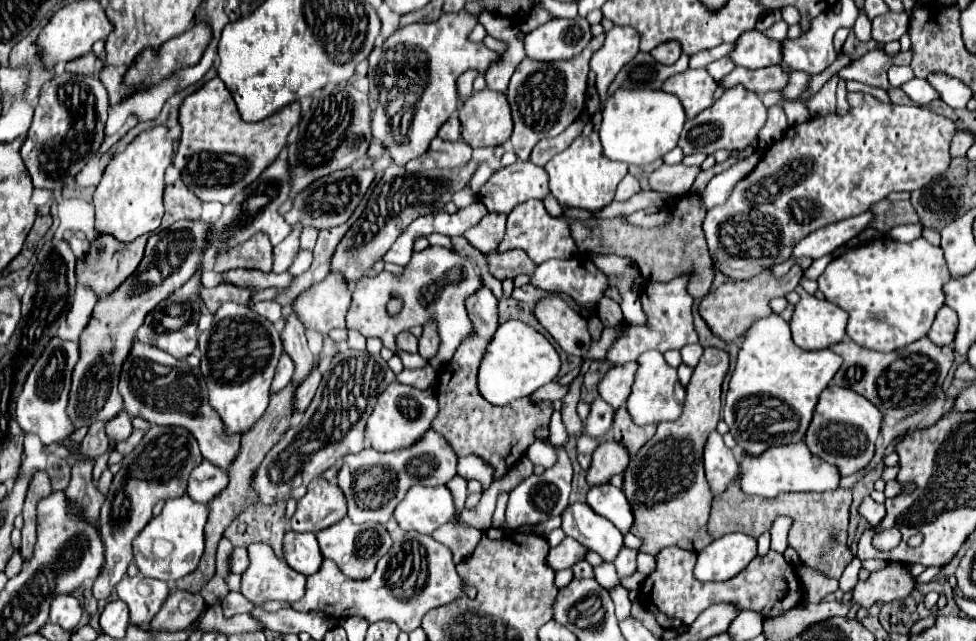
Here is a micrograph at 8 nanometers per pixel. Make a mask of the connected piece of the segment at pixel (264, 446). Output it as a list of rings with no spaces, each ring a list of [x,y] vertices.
[[[290,381],[282,391],[270,395],[270,405],[268,405],[268,409],[264,411],[264,415],[256,421],[256,425],[254,425],[252,429],[248,429],[248,431],[242,435],[242,449],[240,449],[238,457],[234,459],[232,467],[228,469],[230,483],[228,483],[228,487],[226,487],[222,493],[218,493],[218,495],[210,501],[210,515],[208,515],[208,523],[206,523],[206,527],[204,527],[204,543],[206,543],[204,555],[202,555],[202,559],[200,559],[200,563],[198,563],[198,567],[196,567],[196,571],[194,571],[192,575],[186,575],[184,579],[176,581],[178,589],[188,589],[188,591],[192,591],[192,593],[200,593],[202,585],[214,575],[214,569],[216,569],[216,565],[214,565],[216,547],[218,547],[218,541],[222,539],[224,529],[226,529],[246,507],[250,507],[250,505],[256,503],[256,497],[258,497],[258,495],[256,495],[256,491],[252,489],[252,479],[254,479],[254,475],[256,475],[260,463],[264,461],[266,453],[278,443],[278,439],[280,439],[280,437],[284,435],[284,431],[290,427],[292,411],[290,411],[288,407],[290,407],[290,403],[292,403],[292,391],[294,391],[294,389],[296,389],[296,383]]]

